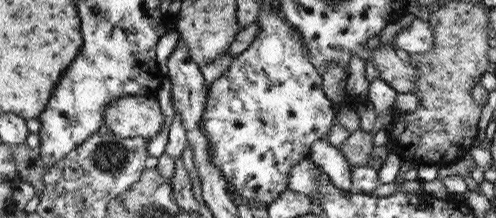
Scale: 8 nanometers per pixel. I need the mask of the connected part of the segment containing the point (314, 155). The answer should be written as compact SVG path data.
M327 139L318 141L313 145L310 153L311 161L323 170L331 180L331 183L342 190L351 188L351 166L338 147L330 145Z

